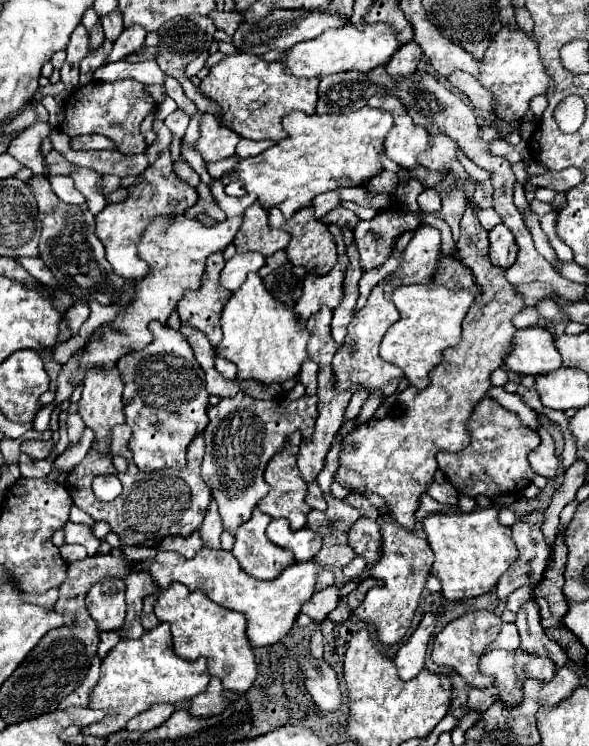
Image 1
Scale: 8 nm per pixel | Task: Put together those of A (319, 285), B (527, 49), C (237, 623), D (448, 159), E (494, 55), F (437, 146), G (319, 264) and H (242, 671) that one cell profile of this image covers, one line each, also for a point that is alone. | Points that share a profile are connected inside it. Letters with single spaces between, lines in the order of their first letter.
A
B E
C H
D F
G

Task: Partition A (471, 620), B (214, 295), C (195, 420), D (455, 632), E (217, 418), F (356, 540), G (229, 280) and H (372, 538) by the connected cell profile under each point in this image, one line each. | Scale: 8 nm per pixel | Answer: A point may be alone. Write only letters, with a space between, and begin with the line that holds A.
A D
B
C
E
F H
G

